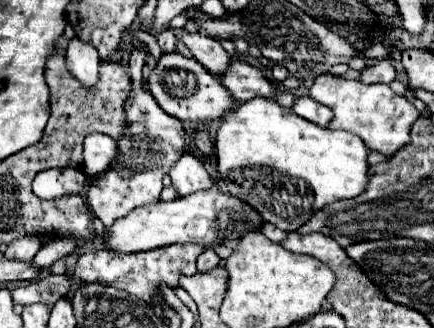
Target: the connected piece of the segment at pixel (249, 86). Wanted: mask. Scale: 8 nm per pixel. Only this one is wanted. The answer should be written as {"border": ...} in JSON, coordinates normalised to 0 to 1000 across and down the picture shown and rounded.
{"border":[[[535,183],[525,220],[516,220],[516,232],[502,238],[507,256],[548,311],[567,311],[590,293],[613,293],[613,299],[631,293],[631,262],[622,256],[618,238],[608,238],[608,226],[599,226],[599,207],[585,207],[562,183]]]}

